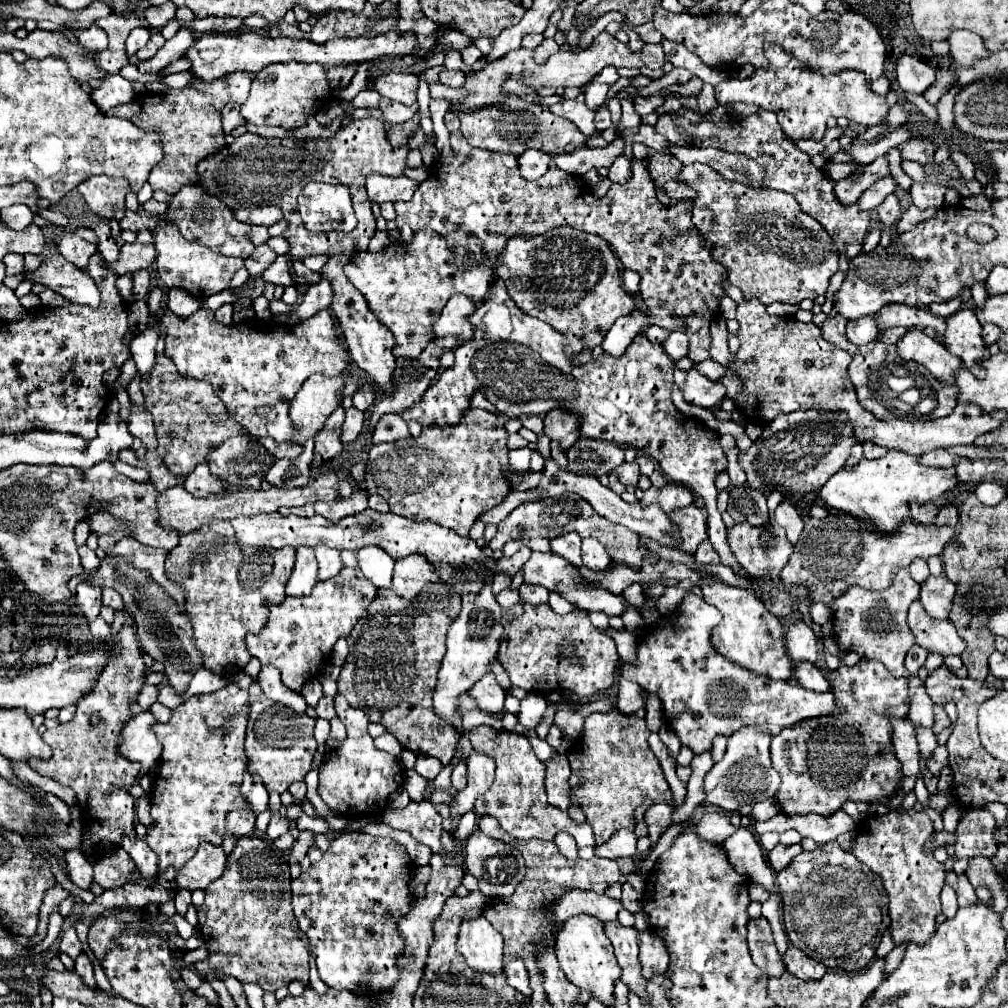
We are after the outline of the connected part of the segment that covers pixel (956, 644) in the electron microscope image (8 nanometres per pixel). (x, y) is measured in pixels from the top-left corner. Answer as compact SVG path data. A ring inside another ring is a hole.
M914 601L910 605L910 619L908 627L914 633L916 645L936 651L942 655L962 655L966 649L964 639L958 635L952 621L936 621L928 617L926 609L920 601Z

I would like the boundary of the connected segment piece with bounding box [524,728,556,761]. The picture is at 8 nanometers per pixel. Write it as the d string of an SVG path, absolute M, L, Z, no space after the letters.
M527 729L524 732L524 735L528 738L530 741L532 748L534 750L534 753L536 753L536 757L540 759L540 761L546 761L548 757L552 757L552 755L556 755L556 751L546 743L545 740L541 740L536 732L535 729Z

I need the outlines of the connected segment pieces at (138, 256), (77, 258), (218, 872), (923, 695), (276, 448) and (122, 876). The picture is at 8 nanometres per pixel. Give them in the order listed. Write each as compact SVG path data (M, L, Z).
M140 231L134 243L122 245L122 249L120 249L120 261L116 261L116 265L108 265L108 267L112 267L112 271L116 271L118 275L136 273L140 269L148 269L154 263L154 259L156 259L156 247L154 247L154 239L152 237L154 235L150 231Z
M64 231L62 239L58 241L58 251L64 255L64 259L78 269L88 267L88 259L96 253L96 245L80 239L74 231Z
M202 842L194 857L178 871L176 885L194 889L206 889L208 883L222 877L226 869L226 853L220 845Z
M908 681L910 683L910 709L908 719L914 727L932 727L934 723L934 701L928 697L926 687L922 681Z
M262 437L262 439L258 439L268 451L270 451L270 455L274 455L276 459L294 459L294 457L298 457L300 453L302 453L302 445L294 445L294 443L276 443L276 441L272 441L270 437Z
M118 849L118 851L102 857L94 865L94 881L98 885L102 885L104 889L112 889L112 887L126 885L128 881L132 881L134 871L136 871L136 865L134 865L132 857L128 857L128 853L124 849Z

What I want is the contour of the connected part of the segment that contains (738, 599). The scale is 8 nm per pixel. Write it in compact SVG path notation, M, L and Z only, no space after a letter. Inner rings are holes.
M720 581L702 587L702 591L704 591L704 601L720 609L720 613L724 615L722 623L712 633L714 649L722 657L772 679L792 677L792 659L788 657L788 651L784 645L784 625L776 615L772 615L766 609L766 605L752 591L724 585Z

